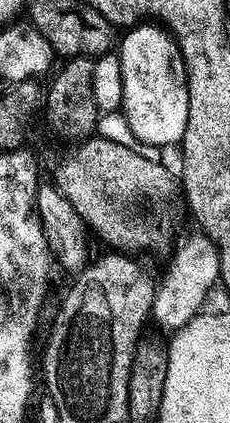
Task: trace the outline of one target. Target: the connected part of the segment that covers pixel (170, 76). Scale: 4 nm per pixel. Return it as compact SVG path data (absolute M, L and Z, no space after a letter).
M130 30L126 37L121 37L120 47L117 49L116 55L119 60L120 70L122 71L123 80L123 98L121 105L121 113L128 122L130 135L136 141L140 141L150 146L168 146L170 144L177 145L181 143L183 134L185 134L186 124L188 122L188 86L186 85L186 67L182 61L181 56L178 55L178 45L174 43L173 39L165 38L166 40L138 40L137 31Z

